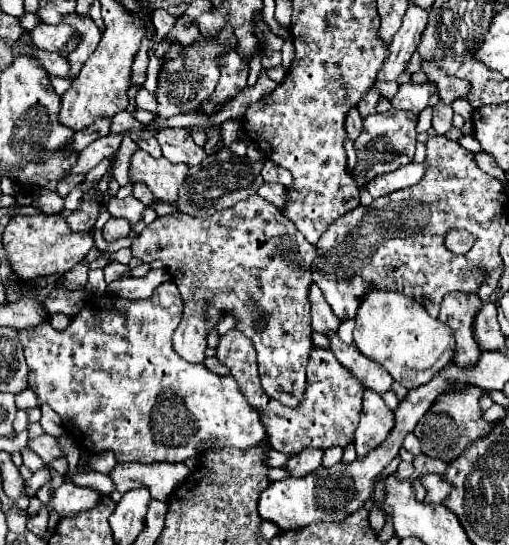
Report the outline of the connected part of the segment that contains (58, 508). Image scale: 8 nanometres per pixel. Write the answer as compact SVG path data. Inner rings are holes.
M62 484L48 502L48 512L56 512L58 518L74 518L82 512L96 508L102 500L102 494L90 486Z

